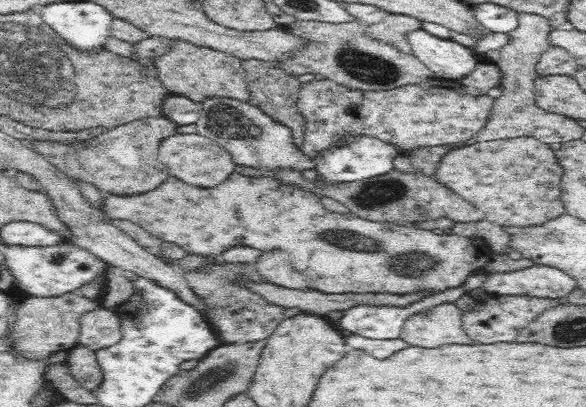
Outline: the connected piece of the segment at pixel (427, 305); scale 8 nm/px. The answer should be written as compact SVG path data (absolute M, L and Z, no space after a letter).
M456 288L448 292L422 296L420 299L412 301L412 303L404 305L404 307L400 307L399 305L358 305L358 307L352 307L352 309L344 311L342 317L340 317L340 321L338 321L338 325L340 325L342 329L350 331L350 333L362 335L362 337L368 339L396 339L400 337L400 329L406 319L414 317L413 315L431 310L441 303L454 302L460 296L462 296L462 290Z

